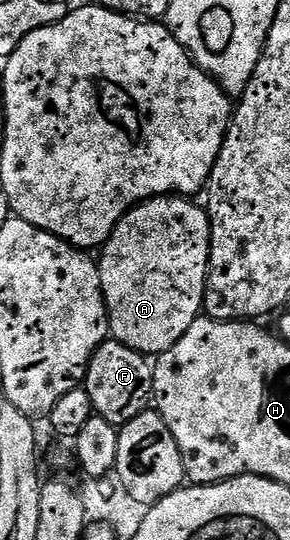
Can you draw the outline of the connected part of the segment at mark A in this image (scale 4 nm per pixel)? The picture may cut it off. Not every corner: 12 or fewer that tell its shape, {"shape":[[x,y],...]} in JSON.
{"shape":[[137,204],[97,257],[110,336],[157,358],[198,319],[210,216]]}

